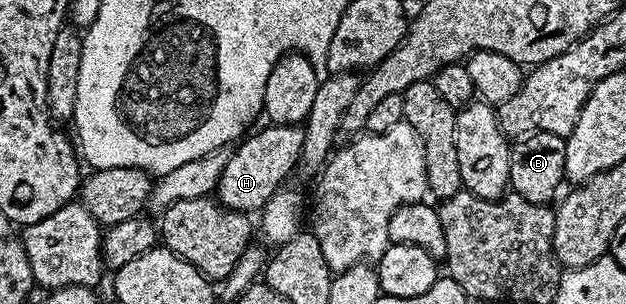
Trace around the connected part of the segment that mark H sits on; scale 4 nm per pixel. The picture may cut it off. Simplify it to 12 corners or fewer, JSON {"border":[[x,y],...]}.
{"border":[[267,123],[234,146],[219,204],[262,210],[301,161],[304,130]]}

